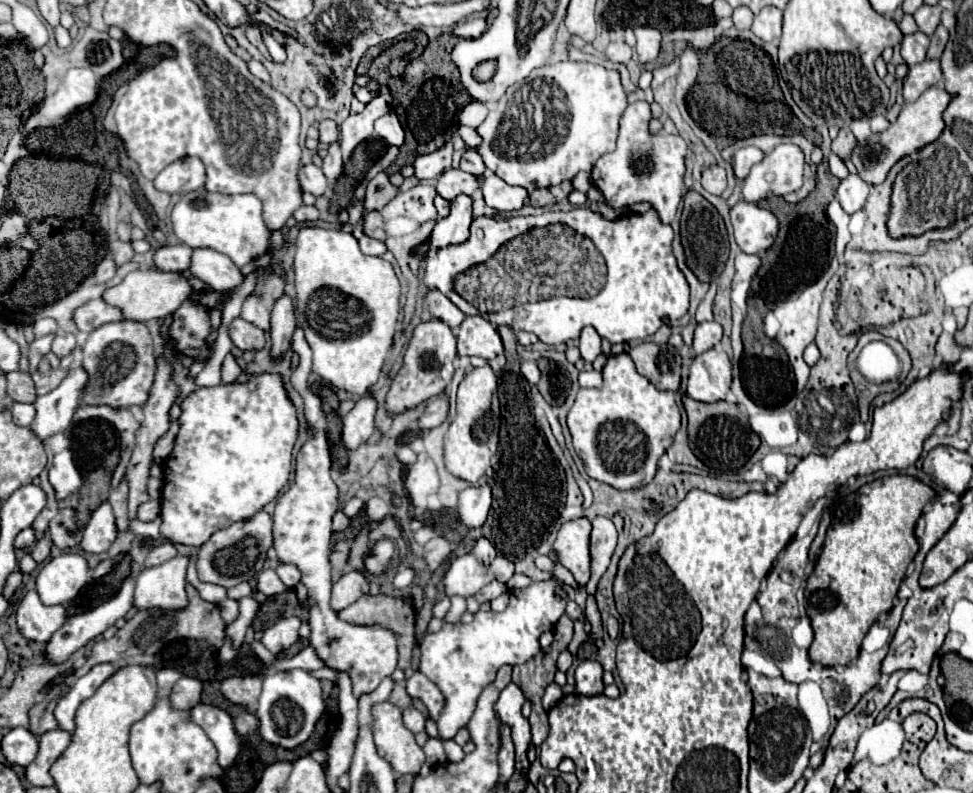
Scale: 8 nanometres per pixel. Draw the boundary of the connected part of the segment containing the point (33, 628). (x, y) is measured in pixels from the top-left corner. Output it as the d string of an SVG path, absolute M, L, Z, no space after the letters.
M32 590L20 602L16 618L20 622L20 632L24 638L36 642L48 642L50 636L64 624L66 608L42 604L38 594Z

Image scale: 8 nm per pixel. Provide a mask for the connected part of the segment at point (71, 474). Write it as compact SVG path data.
M64 450L58 456L54 456L52 468L50 468L50 484L52 484L58 500L72 496L82 486L82 476L78 474L78 470L74 466L70 450Z

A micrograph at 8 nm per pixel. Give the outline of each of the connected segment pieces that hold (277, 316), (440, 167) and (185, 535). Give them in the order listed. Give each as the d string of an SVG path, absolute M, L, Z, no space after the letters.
M282 294L272 308L272 356L280 356L290 348L290 338L296 328L296 316L294 316L294 304L288 294Z
M444 144L440 150L426 154L426 156L418 156L414 162L414 176L418 180L428 180L428 178L436 178L438 174L442 174L446 168L450 168L452 162L452 144Z
M252 374L248 382L218 384L214 388L198 388L188 394L178 418L180 430L174 440L174 450L164 464L162 488L162 536L188 544L202 546L216 530L228 528L238 520L248 520L272 502L288 484L292 468L292 448L298 438L296 408L284 388L280 374Z

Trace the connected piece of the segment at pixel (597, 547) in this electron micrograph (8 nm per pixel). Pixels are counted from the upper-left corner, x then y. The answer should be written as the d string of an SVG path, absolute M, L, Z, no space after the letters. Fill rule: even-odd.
M594 518L592 520L592 538L590 538L590 554L592 554L592 576L586 584L586 592L590 596L596 594L598 580L606 572L610 558L616 548L616 528L608 518Z

